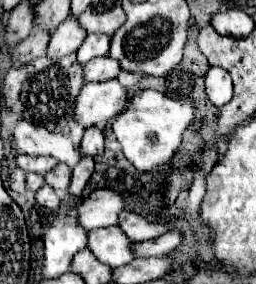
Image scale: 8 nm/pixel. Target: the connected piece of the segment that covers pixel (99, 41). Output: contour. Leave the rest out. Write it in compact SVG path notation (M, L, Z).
M88 34L82 46L78 48L78 62L86 64L96 56L106 56L110 50L110 36L106 34Z

